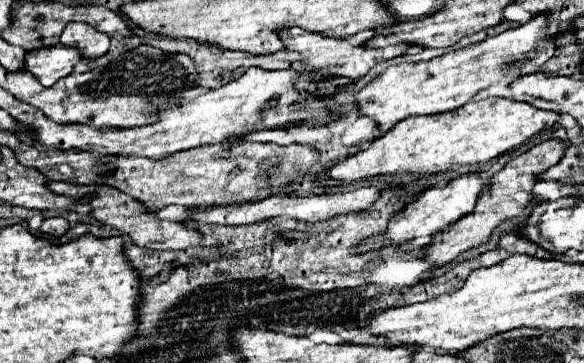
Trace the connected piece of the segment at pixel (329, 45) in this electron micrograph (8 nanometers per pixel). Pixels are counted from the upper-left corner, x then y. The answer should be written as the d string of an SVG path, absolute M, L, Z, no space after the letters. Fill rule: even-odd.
M285 28L281 30L281 38L285 42L285 50L297 50L303 54L303 60L309 64L309 72L313 72L313 78L323 76L347 76L347 78L361 78L365 76L373 66L379 62L391 58L387 50L371 50L365 44L353 46L347 42L347 38L329 38L319 32L305 32L301 28Z

